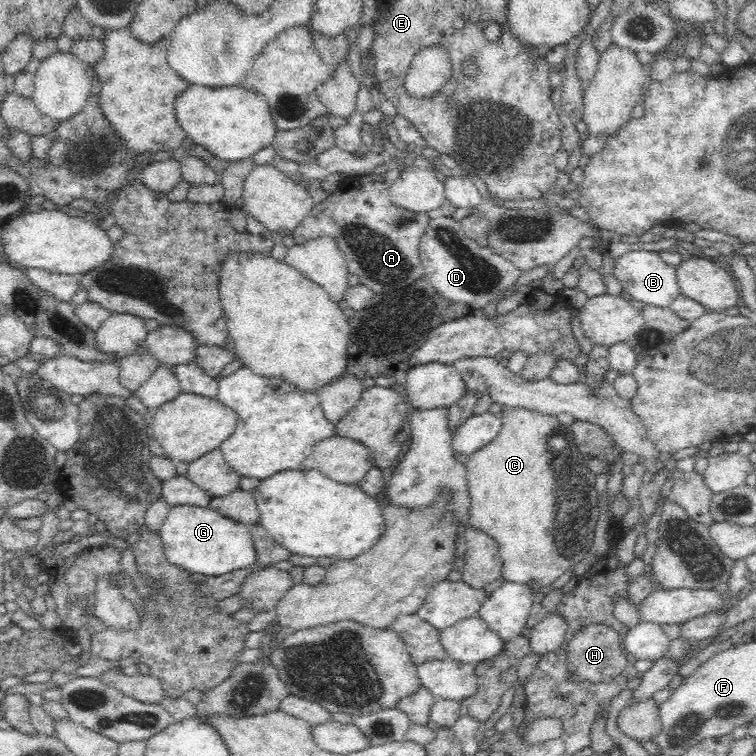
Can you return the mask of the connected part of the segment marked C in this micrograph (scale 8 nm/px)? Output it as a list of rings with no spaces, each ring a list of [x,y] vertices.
[[[504,407],[499,415],[502,430],[494,440],[468,455],[465,462],[470,508],[467,523],[488,533],[496,542],[502,561],[502,579],[525,584],[534,591],[550,586],[562,574],[572,570],[590,550],[599,510],[595,507],[598,493],[594,489],[595,474],[584,464],[575,448],[572,430],[562,426],[554,415]]]

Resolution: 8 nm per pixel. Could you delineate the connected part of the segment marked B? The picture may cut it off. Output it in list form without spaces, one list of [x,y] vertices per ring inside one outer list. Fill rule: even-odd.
[[[631,250],[615,259],[614,276],[626,293],[636,300],[656,308],[670,308],[681,295],[676,278],[676,266],[665,263],[655,251]]]

